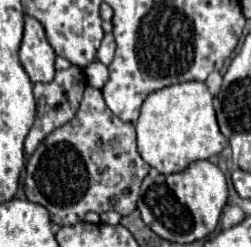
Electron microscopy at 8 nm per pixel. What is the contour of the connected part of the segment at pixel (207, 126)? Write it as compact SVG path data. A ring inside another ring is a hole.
M185 81L153 91L143 101L141 115L135 127L139 155L143 157L145 163L149 163L151 167L165 175L183 171L193 161L211 159L219 155L221 149L227 145L227 139L221 135L217 125L213 95L201 81Z

